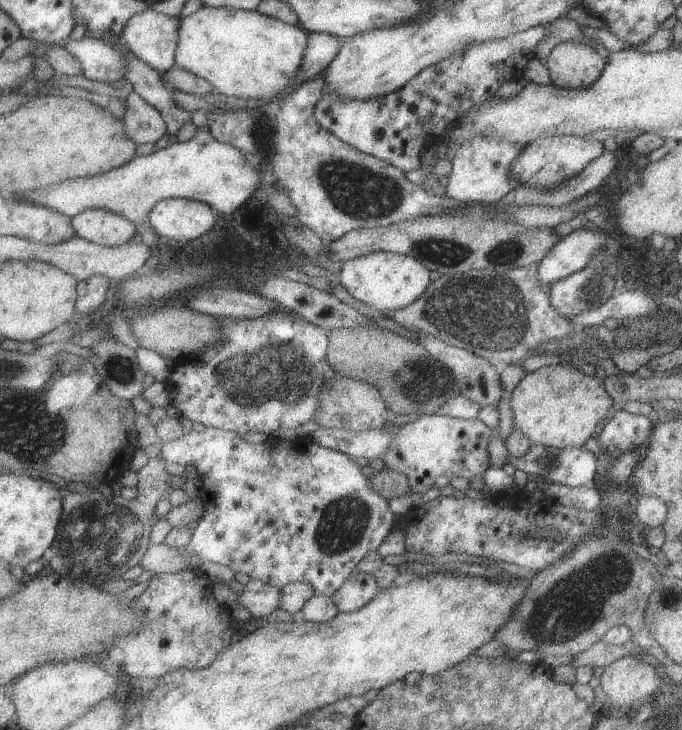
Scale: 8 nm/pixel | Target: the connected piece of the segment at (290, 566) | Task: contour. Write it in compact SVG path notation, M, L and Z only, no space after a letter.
M207 427L201 431L191 430L183 437L164 441L163 444L161 456L165 460L169 463L178 463L184 466L186 464L195 465L199 474L200 491L206 510L203 517L197 520L191 548L193 548L203 562L227 566L235 573L245 573L249 578L267 582L281 590L290 583L308 583L315 588L316 595L332 598L337 593L337 590L340 590L351 577L353 568L358 568L361 560L364 560L370 553L377 551L377 548L385 542L385 538L389 536L389 533L395 530L395 524L399 516L395 515L395 512L391 510L388 500L373 489L370 478L363 474L361 466L355 464L347 454L320 446L317 442L310 439L296 438L291 442L286 442L271 437L260 444L249 444L249 442L245 442L245 438L242 438L234 431Z

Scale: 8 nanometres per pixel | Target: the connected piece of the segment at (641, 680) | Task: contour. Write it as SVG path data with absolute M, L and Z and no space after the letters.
M625 656L611 662L609 666L602 669L600 686L605 693L605 697L610 707L620 713L631 712L634 701L643 701L643 698L650 696L658 689L662 688L663 678L657 669L653 669L645 662L634 656Z

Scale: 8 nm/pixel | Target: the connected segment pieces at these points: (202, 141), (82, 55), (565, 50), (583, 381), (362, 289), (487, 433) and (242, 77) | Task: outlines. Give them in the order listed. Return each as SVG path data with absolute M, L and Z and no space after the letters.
M197 128L195 136L188 142L176 142L151 155L136 157L126 166L106 174L83 177L73 182L63 182L53 190L39 190L27 194L25 200L41 202L58 212L75 217L93 208L105 208L124 215L132 222L149 225L155 206L172 197L186 197L209 204L218 213L233 214L249 200L262 184L262 174L249 162L241 150L221 143L214 138L209 128Z
M85 36L81 40L67 40L64 49L79 62L82 74L91 81L111 84L124 78L126 53L120 47L106 44L102 39Z
M577 41L561 42L545 57L551 84L559 89L589 88L606 66L594 48Z
M560 363L527 373L523 381L516 387L511 401L514 428L529 436L531 444L555 449L583 446L591 434L597 434L600 425L605 420L607 409L613 403L604 390L603 382L600 382L595 374L589 376L572 368L569 364Z
M388 251L349 260L343 264L338 278L353 298L365 303L370 311L379 313L397 311L413 305L425 295L432 284L431 272L423 263L414 257Z
M421 415L410 424L398 428L396 438L390 445L389 451L381 458L386 468L407 475L410 481L410 492L425 493L435 486L435 480L439 476L448 478L464 478L471 483L474 477L484 476L493 466L489 444L491 444L492 428L485 422L477 419L463 419L460 417L449 417L448 415Z
M204 5L197 13L180 20L176 65L206 79L216 90L229 97L269 100L296 83L294 79L300 72L309 38L309 32L301 26L286 24L258 11Z

